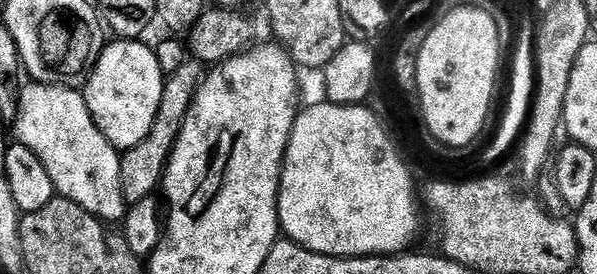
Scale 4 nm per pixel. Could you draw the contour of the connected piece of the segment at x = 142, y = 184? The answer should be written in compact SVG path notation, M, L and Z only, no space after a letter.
M188 59L177 71L166 76L163 103L159 103L159 115L155 115L155 123L151 127L147 139L143 139L143 143L139 143L135 147L124 150L121 159L123 193L129 205L139 203L139 199L154 196L162 188L165 180L165 168L169 166L169 156L173 154L173 148L189 114L189 108L193 106L193 97L201 88L206 73L206 66L202 62Z

